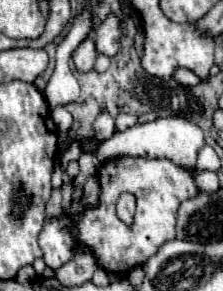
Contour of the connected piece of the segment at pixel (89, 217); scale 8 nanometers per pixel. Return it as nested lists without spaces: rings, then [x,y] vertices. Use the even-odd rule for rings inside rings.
[[[107,159],[99,165],[97,179],[101,185],[99,203],[87,207],[75,223],[67,225],[67,231],[81,249],[95,255],[103,271],[115,275],[129,275],[131,269],[141,267],[151,255],[155,255],[165,241],[175,239],[179,205],[199,193],[193,171],[187,171],[185,167],[179,167],[167,159]],[[123,193],[133,193],[137,199],[137,211],[131,225],[125,225],[115,213],[115,203]]]

